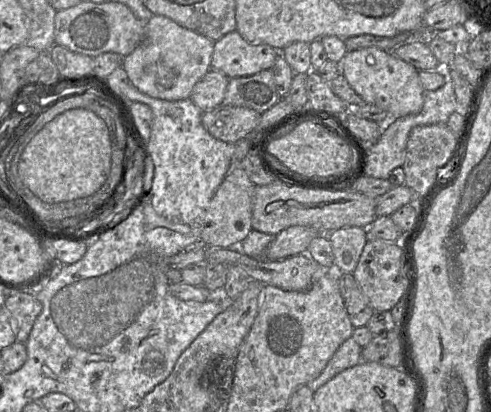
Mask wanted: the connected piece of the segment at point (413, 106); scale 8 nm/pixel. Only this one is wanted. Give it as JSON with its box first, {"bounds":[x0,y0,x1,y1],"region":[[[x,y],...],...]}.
{"bounds":[340,47,425,119],"region":[[[368,47],[348,51],[340,62],[340,73],[365,103],[386,111],[390,119],[416,114],[423,107],[425,90],[419,80],[418,70],[382,49]]]}

